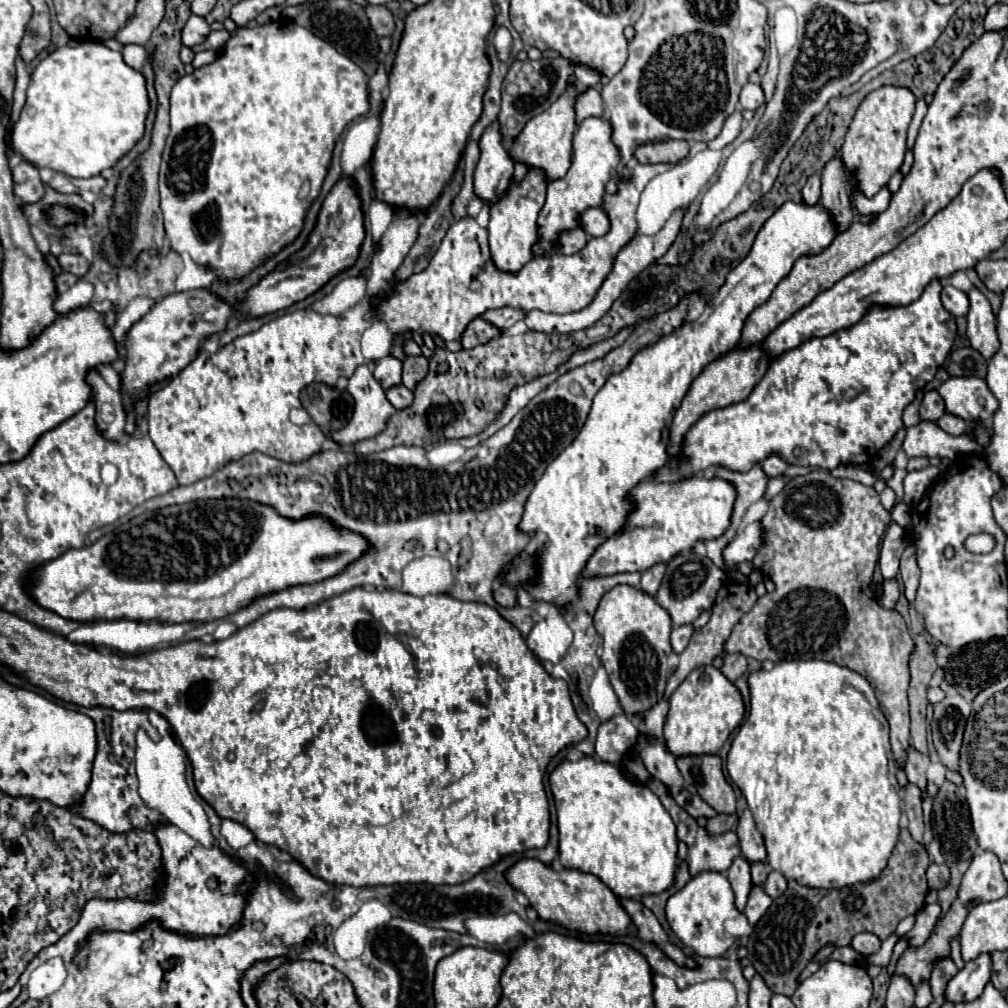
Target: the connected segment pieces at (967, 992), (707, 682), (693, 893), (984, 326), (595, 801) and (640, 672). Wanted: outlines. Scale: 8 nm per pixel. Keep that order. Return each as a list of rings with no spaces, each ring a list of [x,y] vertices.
[[[985,953],[969,963],[947,983],[945,999],[951,1003],[973,1001],[985,989],[991,979],[991,957]]]
[[[713,665],[699,667],[675,689],[669,699],[669,715],[665,719],[663,741],[675,757],[689,755],[715,755],[731,731],[743,721],[745,705],[737,687],[721,675]]]
[[[699,873],[695,875],[679,893],[675,893],[667,901],[667,921],[673,933],[695,951],[699,957],[721,957],[735,941],[723,927],[723,923],[731,917],[737,917],[739,911],[733,903],[733,891],[723,873]]]
[[[973,289],[969,293],[969,301],[971,301],[971,307],[967,313],[967,337],[971,347],[989,361],[999,349],[995,315],[991,311],[987,297],[981,291]]]
[[[593,757],[575,763],[563,761],[549,777],[559,823],[559,861],[565,869],[577,869],[599,877],[619,899],[657,895],[675,883],[677,875],[677,827],[659,801],[643,783],[629,779],[617,765],[605,765]]]
[[[617,585],[603,595],[595,611],[595,629],[603,635],[601,665],[609,673],[609,681],[619,697],[619,705],[625,715],[637,717],[647,713],[655,703],[663,699],[663,691],[671,669],[667,657],[673,651],[669,643],[671,617],[657,605],[653,597],[641,593],[629,585]]]

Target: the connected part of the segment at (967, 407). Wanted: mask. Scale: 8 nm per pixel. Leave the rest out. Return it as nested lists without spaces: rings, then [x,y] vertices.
[[[949,377],[937,391],[939,391],[941,399],[945,401],[945,411],[955,417],[961,417],[965,421],[985,423],[997,411],[997,399],[993,397],[993,393],[985,385],[985,381],[979,377]]]

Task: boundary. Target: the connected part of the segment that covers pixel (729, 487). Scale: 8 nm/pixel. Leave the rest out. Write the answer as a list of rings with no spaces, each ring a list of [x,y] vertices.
[[[695,475],[673,483],[645,479],[633,489],[633,497],[637,497],[637,509],[629,515],[625,529],[597,547],[587,561],[583,577],[647,571],[657,563],[669,563],[677,553],[691,551],[697,541],[721,537],[731,525],[737,491],[735,485],[725,479],[703,479]]]

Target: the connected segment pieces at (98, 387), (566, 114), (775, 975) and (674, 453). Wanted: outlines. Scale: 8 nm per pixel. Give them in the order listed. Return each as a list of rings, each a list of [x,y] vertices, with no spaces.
[[[97,369],[87,373],[87,383],[93,389],[93,399],[97,405],[97,429],[105,439],[121,439],[125,435],[125,411],[123,397],[119,391],[111,389]]]
[[[575,81],[573,83],[567,83],[567,89],[565,93],[543,113],[535,115],[527,125],[525,129],[519,133],[517,137],[517,143],[513,143],[511,147],[511,157],[515,161],[523,161],[525,165],[531,165],[531,167],[541,167],[545,169],[549,181],[557,179],[557,177],[563,177],[571,165],[571,155],[573,155],[573,131],[575,131],[575,103],[577,103],[577,97],[583,93],[585,89],[579,87]]]
[[[901,829],[887,867],[869,883],[841,889],[811,889],[789,881],[789,889],[773,901],[749,937],[747,949],[753,967],[773,993],[793,995],[799,987],[801,971],[823,947],[847,947],[851,939],[863,931],[887,939],[901,919],[915,915],[925,905],[929,891],[925,881],[927,867],[929,859],[923,843],[913,841],[909,831]]]
[[[753,345],[749,349],[733,349],[729,351],[725,357],[713,361],[711,365],[705,367],[705,371],[693,381],[691,389],[687,391],[681,407],[677,409],[671,427],[669,427],[669,445],[667,445],[667,453],[671,459],[683,459],[683,445],[685,445],[685,435],[687,431],[709,411],[713,409],[721,409],[721,407],[729,407],[735,403],[741,403],[749,397],[749,393],[753,391],[753,387],[761,381],[761,377],[765,375],[767,367],[769,367],[771,359],[761,353],[759,345]]]

